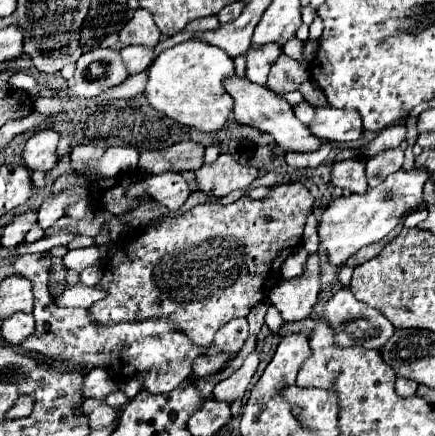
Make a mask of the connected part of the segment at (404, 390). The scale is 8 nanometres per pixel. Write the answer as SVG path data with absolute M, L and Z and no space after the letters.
M397 378L397 384L395 384L395 388L397 388L397 394L399 396L413 396L415 394L415 390L417 390L417 382L413 382L413 380L407 380L407 378Z

